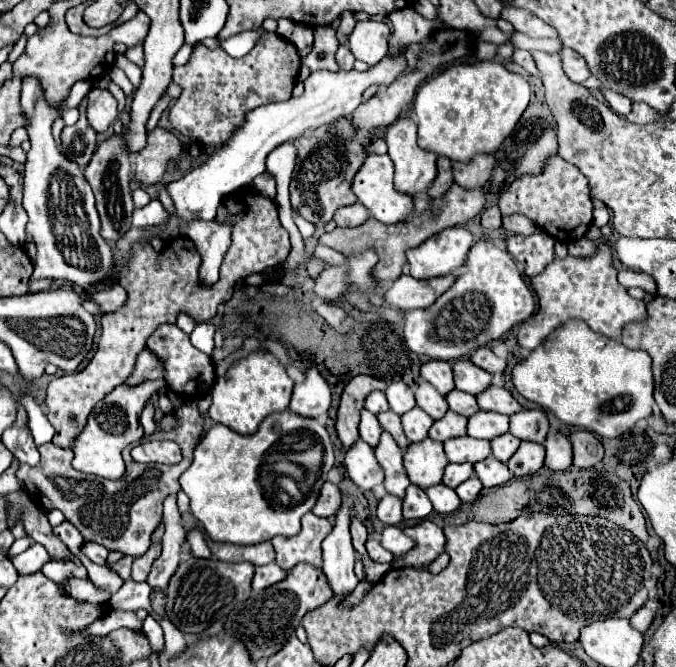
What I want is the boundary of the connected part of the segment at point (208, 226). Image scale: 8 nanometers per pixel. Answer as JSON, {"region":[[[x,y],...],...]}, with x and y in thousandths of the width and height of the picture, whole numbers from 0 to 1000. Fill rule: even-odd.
{"region":[[[280,333],[268,336],[268,351],[283,357],[291,369],[300,393],[297,393],[297,420],[303,426],[315,426],[324,417],[327,390],[342,363],[342,342],[339,336],[324,333]]]}

